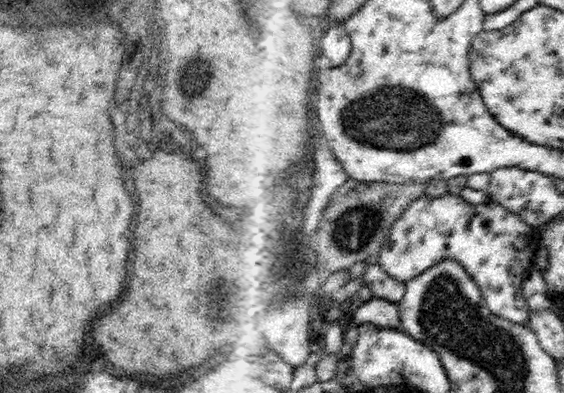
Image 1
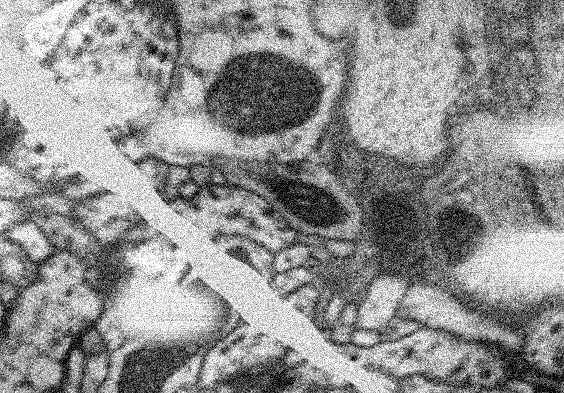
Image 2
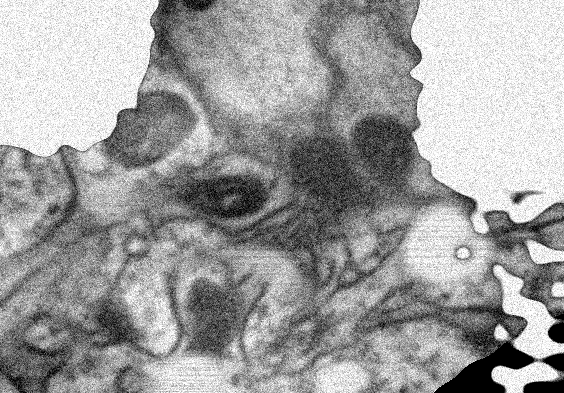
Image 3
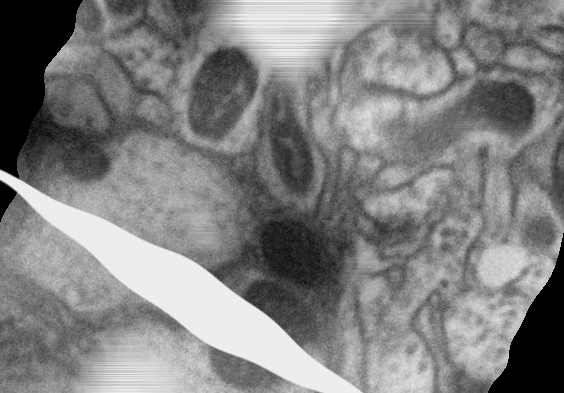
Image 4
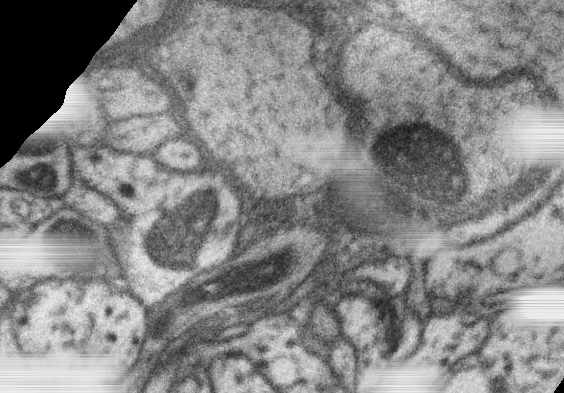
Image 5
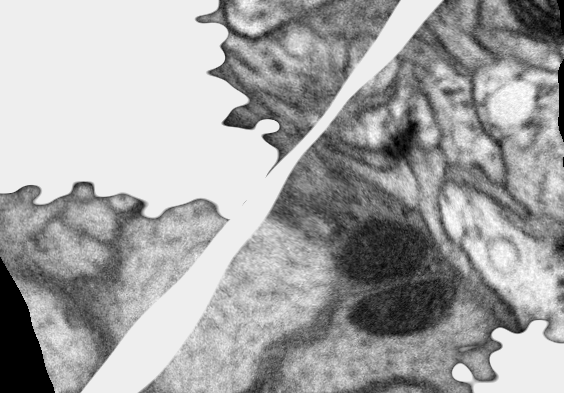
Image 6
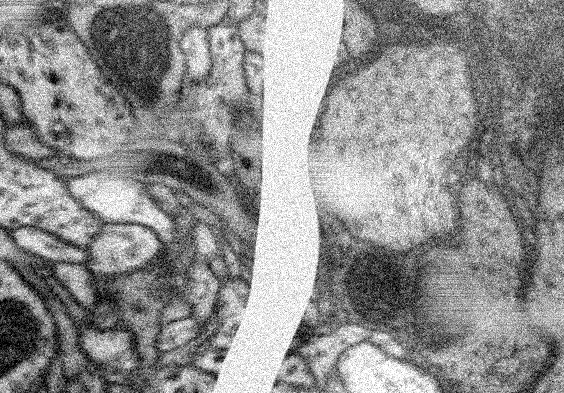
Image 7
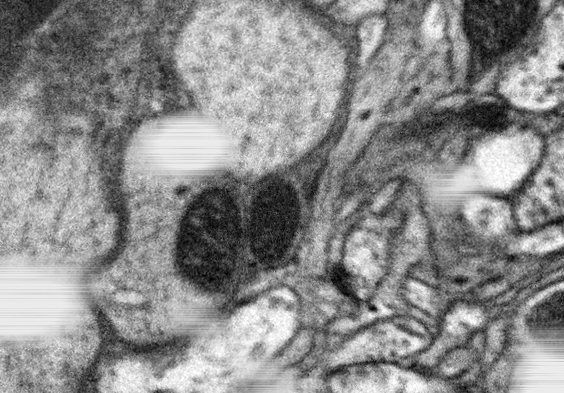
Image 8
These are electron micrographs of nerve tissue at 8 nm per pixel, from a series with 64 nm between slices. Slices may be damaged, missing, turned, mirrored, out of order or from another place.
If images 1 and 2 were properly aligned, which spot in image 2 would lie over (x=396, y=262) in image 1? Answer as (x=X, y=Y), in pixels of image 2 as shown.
(x=283, y=239)

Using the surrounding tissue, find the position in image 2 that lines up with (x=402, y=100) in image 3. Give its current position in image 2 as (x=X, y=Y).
(x=497, y=201)

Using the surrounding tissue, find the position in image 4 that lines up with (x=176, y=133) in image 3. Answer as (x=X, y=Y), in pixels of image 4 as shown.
(x=226, y=124)

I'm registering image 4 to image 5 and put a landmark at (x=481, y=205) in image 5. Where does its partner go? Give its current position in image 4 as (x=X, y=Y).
(x=336, y=358)

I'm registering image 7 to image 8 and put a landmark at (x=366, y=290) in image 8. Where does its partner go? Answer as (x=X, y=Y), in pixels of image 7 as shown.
(x=226, y=339)

